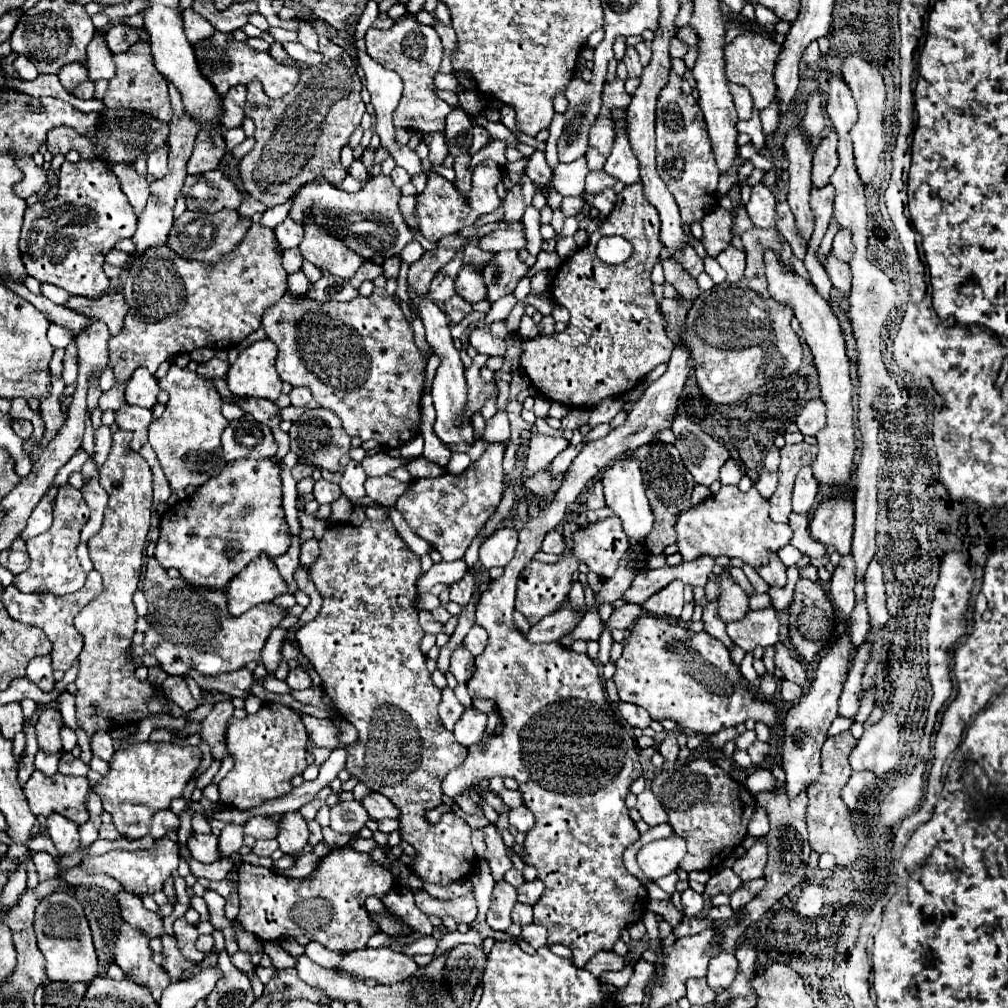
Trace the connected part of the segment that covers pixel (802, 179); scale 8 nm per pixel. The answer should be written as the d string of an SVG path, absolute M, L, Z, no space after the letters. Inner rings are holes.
M800 127L790 129L786 143L786 157L790 161L788 173L788 205L796 217L798 233L802 233L802 239L808 243L810 235L814 231L814 213L810 209L810 171L812 171L812 151L806 145Z

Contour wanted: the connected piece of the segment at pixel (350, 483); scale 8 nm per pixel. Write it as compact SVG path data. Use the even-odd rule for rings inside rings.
M348 461L342 479L340 479L340 489L348 499L362 499L366 495L364 491L364 481L366 481L366 473L362 469L360 463L356 461Z

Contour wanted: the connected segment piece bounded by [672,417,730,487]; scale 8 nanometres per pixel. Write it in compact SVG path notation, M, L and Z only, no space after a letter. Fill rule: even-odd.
M676 417L672 423L676 433L676 449L680 451L684 467L692 473L696 485L710 487L720 473L720 467L728 461L728 451L722 443L706 435L696 423L686 417Z

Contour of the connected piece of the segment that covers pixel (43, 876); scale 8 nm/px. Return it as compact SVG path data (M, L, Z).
M38 851L38 853L34 853L34 865L36 865L36 871L38 871L40 881L48 881L48 879L52 879L52 877L56 875L56 869L58 869L54 857L52 857L50 853L46 853L46 851Z

